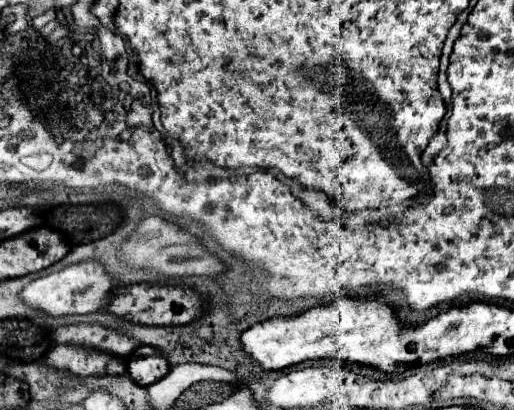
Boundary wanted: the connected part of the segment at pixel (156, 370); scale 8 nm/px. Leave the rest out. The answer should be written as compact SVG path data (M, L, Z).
M138 346L136 350L132 350L132 354L126 356L128 374L136 384L148 386L148 384L160 380L162 376L166 376L168 362L164 362L164 360L166 358L156 348Z

